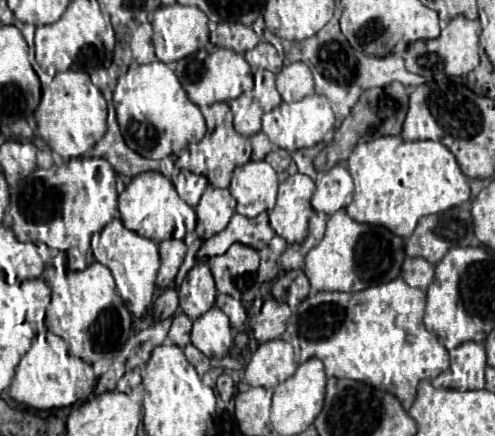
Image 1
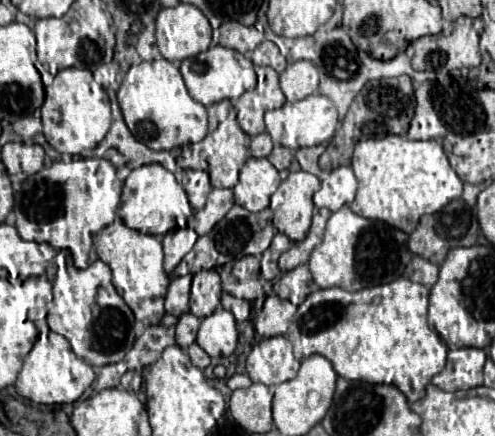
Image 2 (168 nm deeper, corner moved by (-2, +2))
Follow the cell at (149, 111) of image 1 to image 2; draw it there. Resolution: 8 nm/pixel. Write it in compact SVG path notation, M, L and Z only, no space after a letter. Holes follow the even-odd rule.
M161 58L133 64L117 92L127 128L151 150L171 150L175 146L199 143L207 134L207 110L191 98L179 68Z

